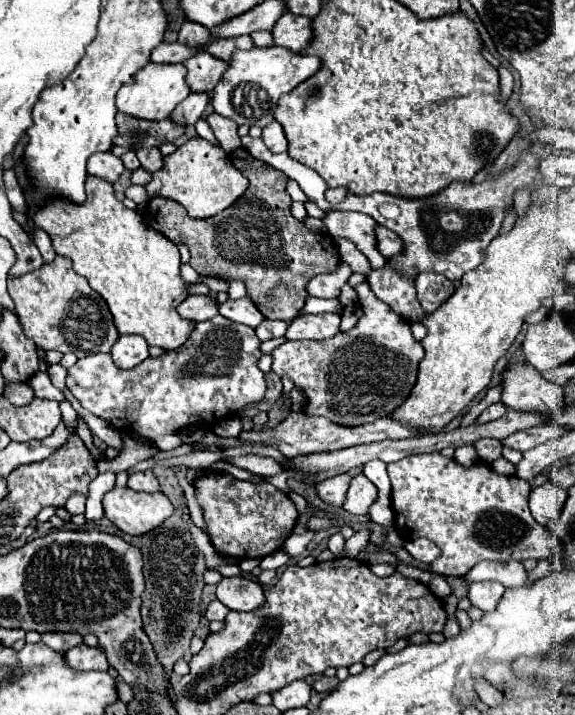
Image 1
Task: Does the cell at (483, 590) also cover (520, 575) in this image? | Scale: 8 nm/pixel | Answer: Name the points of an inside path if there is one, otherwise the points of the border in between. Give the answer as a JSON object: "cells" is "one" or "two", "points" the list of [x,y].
{"cells":"two","points":[[470,584],[478,581],[492,580],[497,581],[504,587],[507,587],[507,589]]}

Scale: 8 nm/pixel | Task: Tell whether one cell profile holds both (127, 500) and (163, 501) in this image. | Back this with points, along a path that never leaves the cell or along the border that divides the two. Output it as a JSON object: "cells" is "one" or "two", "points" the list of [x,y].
{"cells":"one","points":[[142,509]]}

